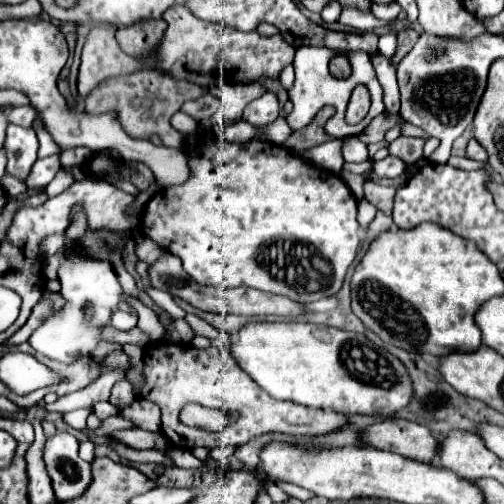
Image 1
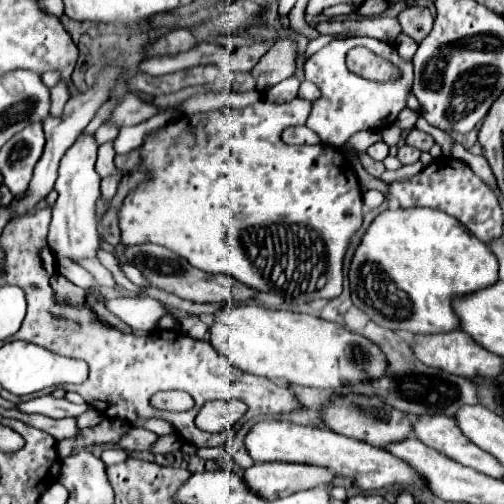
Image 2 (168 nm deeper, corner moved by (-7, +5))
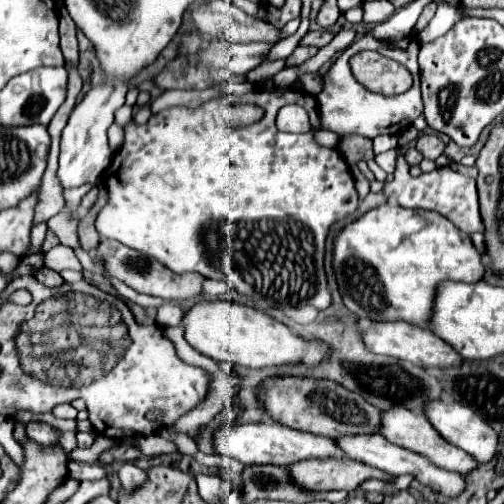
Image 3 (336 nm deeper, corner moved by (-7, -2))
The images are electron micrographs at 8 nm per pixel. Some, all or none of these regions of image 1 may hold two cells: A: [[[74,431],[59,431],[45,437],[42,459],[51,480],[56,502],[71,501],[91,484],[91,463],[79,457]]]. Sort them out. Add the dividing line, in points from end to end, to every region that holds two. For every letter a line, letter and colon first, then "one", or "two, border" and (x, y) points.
A: one

